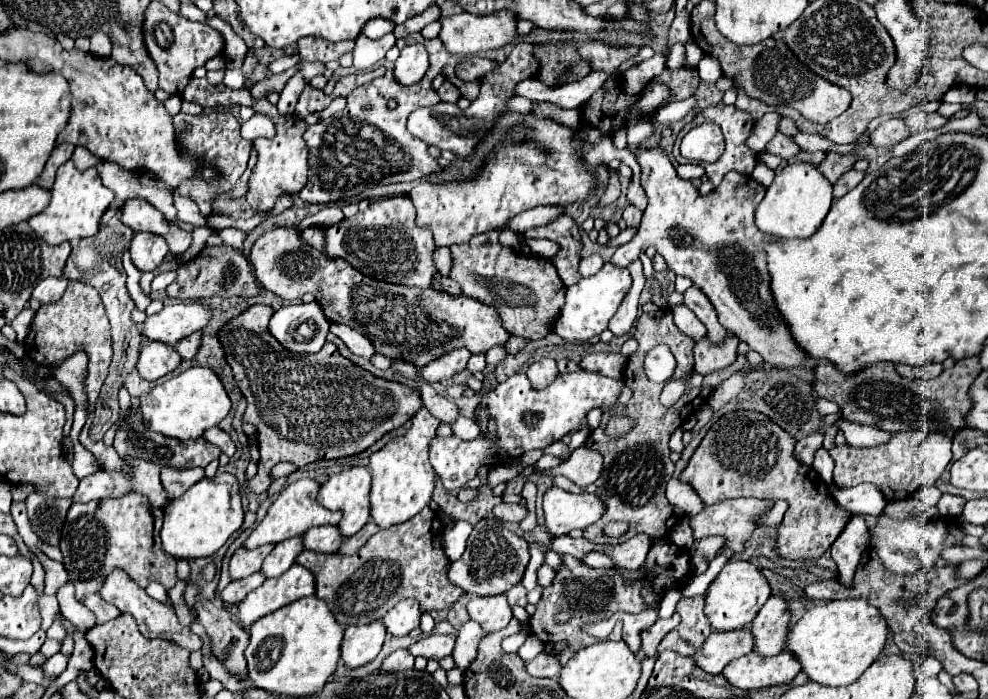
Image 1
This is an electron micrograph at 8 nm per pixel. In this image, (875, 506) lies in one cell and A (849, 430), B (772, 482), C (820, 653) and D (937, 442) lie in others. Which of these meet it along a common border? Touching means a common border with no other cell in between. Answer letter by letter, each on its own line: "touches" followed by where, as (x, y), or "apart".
A: apart
B: touches (837, 502)
C: apart
D: touches (860, 484)

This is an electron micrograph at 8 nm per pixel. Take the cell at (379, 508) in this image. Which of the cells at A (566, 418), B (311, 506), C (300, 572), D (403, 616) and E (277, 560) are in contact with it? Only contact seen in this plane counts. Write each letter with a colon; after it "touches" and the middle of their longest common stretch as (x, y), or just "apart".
A: touches (428, 456)
B: apart
C: apart
D: apart
E: apart

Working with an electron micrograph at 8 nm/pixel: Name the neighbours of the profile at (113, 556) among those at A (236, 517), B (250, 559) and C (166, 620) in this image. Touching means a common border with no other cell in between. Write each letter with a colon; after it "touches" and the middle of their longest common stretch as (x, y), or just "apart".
A: touches (167, 555)
B: apart
C: touches (126, 573)

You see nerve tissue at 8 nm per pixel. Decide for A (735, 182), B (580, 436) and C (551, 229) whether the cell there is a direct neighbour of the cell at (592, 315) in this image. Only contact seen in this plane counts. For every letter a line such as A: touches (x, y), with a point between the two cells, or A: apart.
A: touches (617, 265)
B: apart
C: touches (575, 283)

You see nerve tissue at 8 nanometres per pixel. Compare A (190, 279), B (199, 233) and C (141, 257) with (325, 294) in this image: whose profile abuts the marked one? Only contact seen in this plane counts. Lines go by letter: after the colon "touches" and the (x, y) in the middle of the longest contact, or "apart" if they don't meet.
A: touches (253, 274)
B: apart
C: apart

